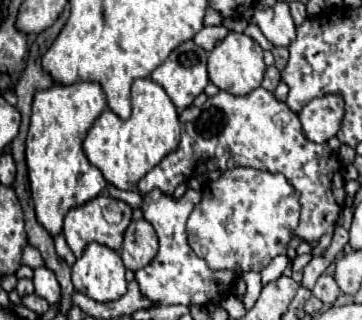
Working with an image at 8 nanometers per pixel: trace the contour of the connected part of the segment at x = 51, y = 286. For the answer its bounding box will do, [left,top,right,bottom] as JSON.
[33,266,61,304]

